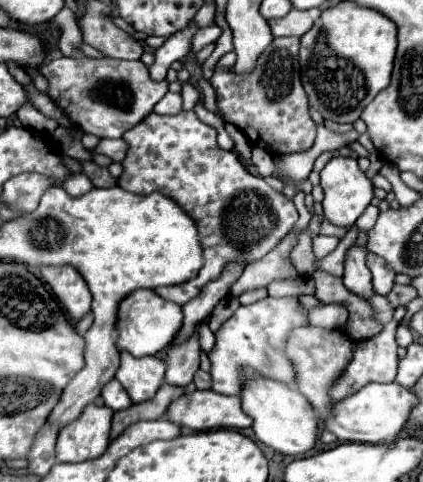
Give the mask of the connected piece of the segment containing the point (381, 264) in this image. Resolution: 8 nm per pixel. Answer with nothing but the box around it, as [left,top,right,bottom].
[367,253,397,295]

